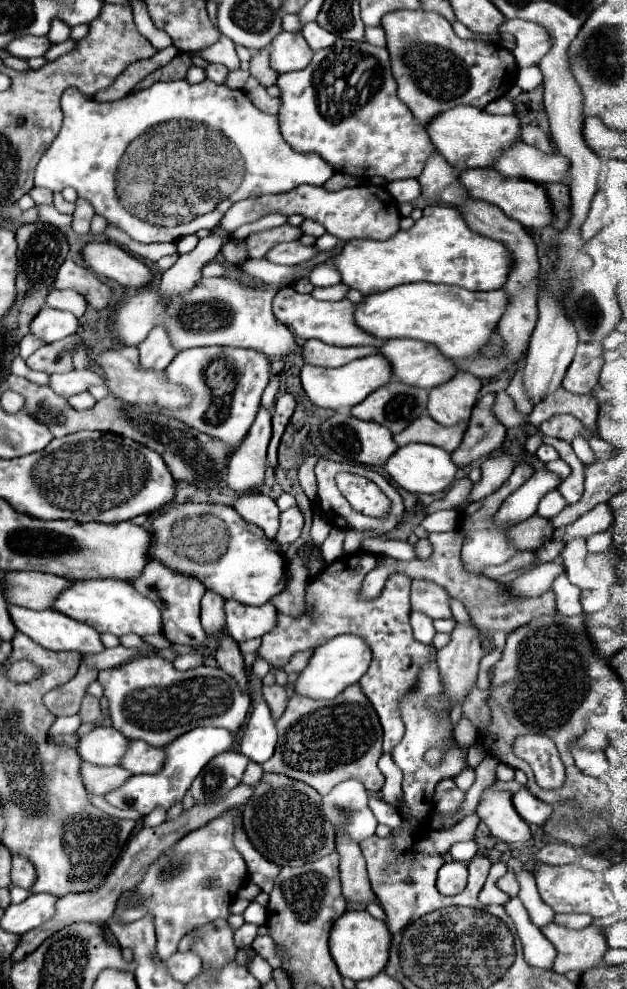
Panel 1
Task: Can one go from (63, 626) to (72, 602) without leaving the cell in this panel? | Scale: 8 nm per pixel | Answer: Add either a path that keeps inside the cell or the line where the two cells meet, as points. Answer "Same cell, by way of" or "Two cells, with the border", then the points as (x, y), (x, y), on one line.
Two cells, with the border (51, 608), (76, 621), (90, 625), (90, 627), (93, 627), (101, 634)

